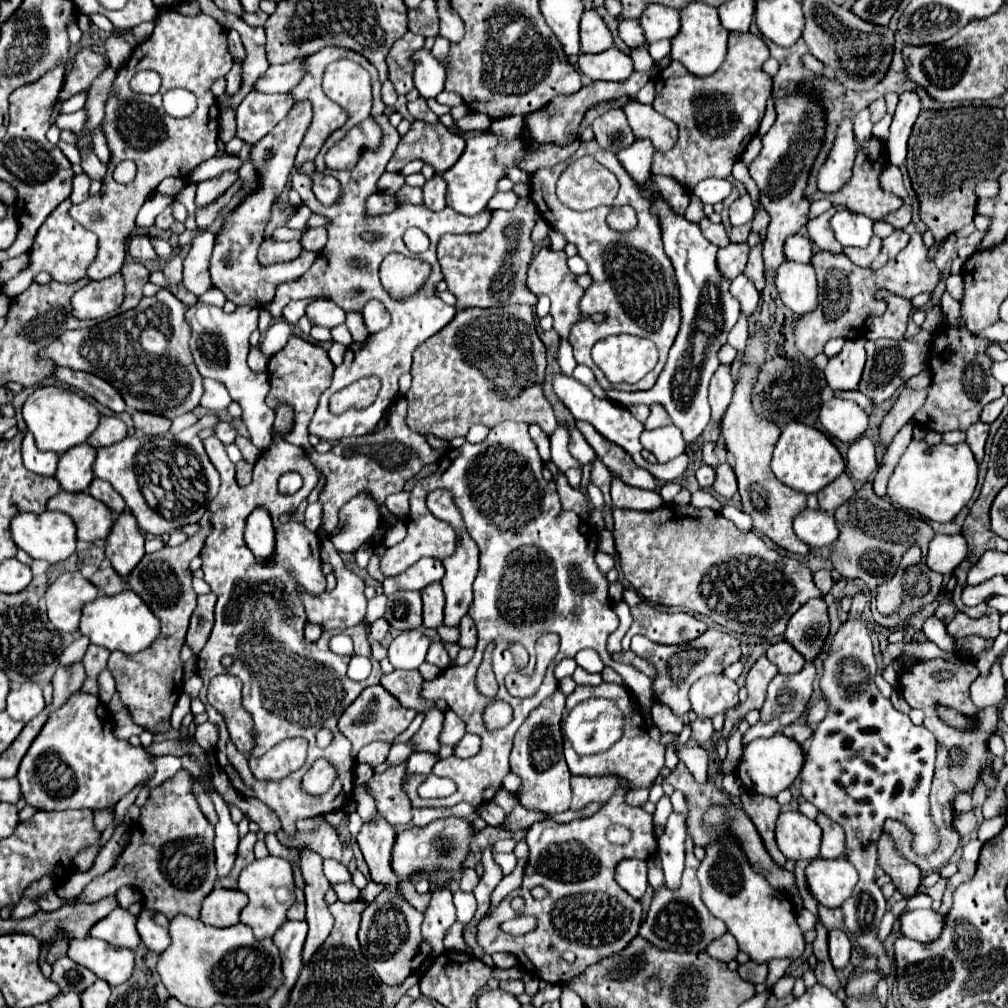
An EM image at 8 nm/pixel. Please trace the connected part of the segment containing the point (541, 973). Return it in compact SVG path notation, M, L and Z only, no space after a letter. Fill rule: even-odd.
M618 791L596 815L588 819L574 819L570 823L546 819L534 823L526 833L526 843L530 847L530 859L522 885L510 897L504 897L492 915L484 915L480 919L476 927L476 943L486 955L496 951L512 953L528 973L546 983L550 981L552 985L564 985L572 981L572 977L580 975L588 965L622 951L638 935L642 919L640 901L614 883L614 869L622 859L648 859L656 853L652 815L640 807L626 805L624 793ZM612 823L622 823L632 829L632 841L628 845L616 847L606 841L606 829ZM536 885L544 885L550 891L550 897L544 901L530 897L530 889ZM512 897L524 899L526 905L522 913L538 917L538 927L528 933L528 937L514 937L500 929L504 921L516 915L510 905ZM564 951L574 951L576 961L566 963L562 959Z

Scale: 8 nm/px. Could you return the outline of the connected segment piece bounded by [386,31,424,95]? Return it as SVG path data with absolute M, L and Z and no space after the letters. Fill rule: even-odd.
M406 31L404 37L400 37L390 53L388 53L388 69L390 69L390 81L396 87L398 95L406 95L410 89L414 89L414 63L412 55L424 47L424 37L414 35L412 31Z

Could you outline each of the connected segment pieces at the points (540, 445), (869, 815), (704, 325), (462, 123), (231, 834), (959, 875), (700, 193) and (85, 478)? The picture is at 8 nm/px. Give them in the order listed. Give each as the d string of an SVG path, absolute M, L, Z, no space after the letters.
M529 425L529 434L531 439L537 446L538 452L544 461L544 463L551 460L551 450L550 450L550 440L541 430L541 428L536 425Z
M856 593L852 597L852 609L848 615L848 621L840 627L840 631L834 635L832 641L832 651L824 663L824 675L820 679L820 689L824 697L830 701L830 711L824 717L824 721L816 727L812 745L806 753L806 763L800 771L800 787L802 787L802 797L810 803L814 803L824 815L834 819L838 825L844 827L846 831L846 847L848 855L846 859L854 865L854 869L860 875L858 885L854 887L852 897L842 905L844 919L848 929L856 935L856 941L864 955L872 955L878 959L878 969L888 975L894 971L894 963L886 957L882 941L878 941L876 931L882 915L886 913L886 899L876 885L876 843L882 835L882 825L886 819L896 819L902 821L910 833L914 835L912 849L914 853L920 853L920 857L928 857L936 851L940 837L938 837L938 827L932 821L930 815L930 783L932 783L932 773L934 773L934 757L936 757L936 737L928 733L924 727L918 727L910 721L908 715L896 711L890 703L890 699L882 697L878 687L874 685L874 677L878 671L874 651L872 651L872 639L868 627L862 623L862 609L866 607L868 599L864 593Z
M654 201L652 211L662 221L664 249L676 269L676 279L680 287L680 311L682 311L680 333L670 349L668 363L652 389L636 391L636 393L606 389L604 393L608 399L618 401L626 407L640 405L640 403L644 405L662 403L664 409L670 413L674 425L682 431L684 441L692 443L696 437L702 435L702 431L710 423L708 383L720 365L716 353L722 347L722 343L726 343L730 329L738 321L740 305L738 301L734 301L730 293L730 281L726 281L726 277L718 273L718 265L716 265L718 247L702 235L700 227L672 213L668 205L662 201Z
M469 112L469 114L460 120L456 120L456 126L467 131L483 131L486 132L490 129L492 120L485 114L478 112Z
M210 785L208 795L212 797L212 803L218 813L218 823L216 823L216 839L214 839L214 849L216 849L216 869L218 877L224 877L230 873L236 861L236 851L238 851L238 825L232 821L228 805L222 801L222 797L216 793L216 789Z
M960 859L959 861L959 870L948 879L949 884L947 884L946 890L943 895L942 905L937 910L941 915L946 916L951 909L953 903L953 893L956 890L956 887L964 881L970 880L976 872L976 863Z
M706 179L706 181L700 181L694 189L692 189L692 195L698 197L702 203L720 203L724 197L728 197L732 191L732 183L726 181L726 179Z
M78 445L78 449L70 449L60 457L56 479L60 481L64 491L86 491L94 479L92 463L96 457L96 449L92 445Z

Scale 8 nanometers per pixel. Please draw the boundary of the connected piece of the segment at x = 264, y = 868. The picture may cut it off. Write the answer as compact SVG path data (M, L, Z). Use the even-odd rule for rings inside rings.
M268 855L266 859L256 859L252 865L242 869L238 877L238 889L250 897L250 903L240 913L240 921L252 927L256 939L272 937L278 925L286 921L286 911L296 901L294 897L296 885L292 879L292 867L286 859L274 857L274 855Z

